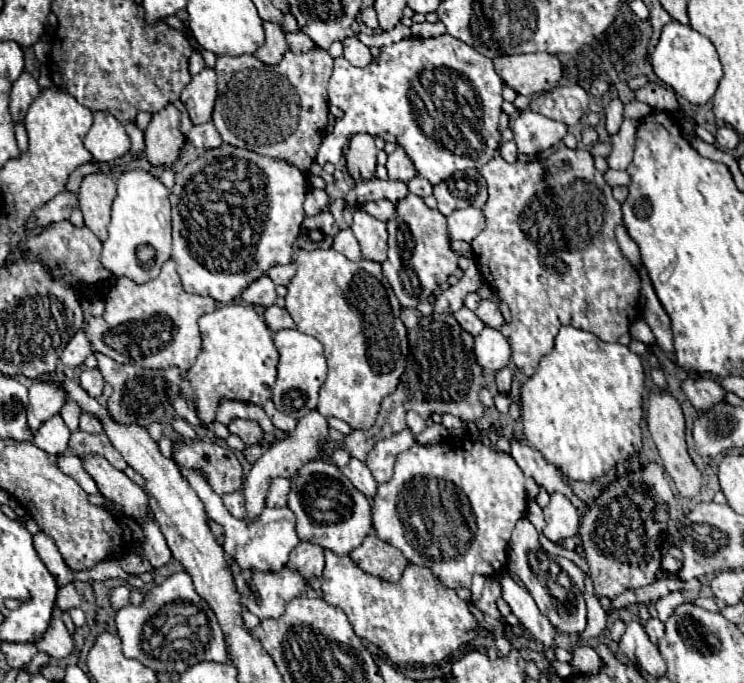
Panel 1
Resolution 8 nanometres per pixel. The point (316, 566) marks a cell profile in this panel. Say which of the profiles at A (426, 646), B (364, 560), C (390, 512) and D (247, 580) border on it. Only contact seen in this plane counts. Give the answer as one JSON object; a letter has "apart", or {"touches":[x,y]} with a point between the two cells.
{"A":{"touches":[324,562]},"B":"apart","C":"apart","D":{"touches":[297,570]}}

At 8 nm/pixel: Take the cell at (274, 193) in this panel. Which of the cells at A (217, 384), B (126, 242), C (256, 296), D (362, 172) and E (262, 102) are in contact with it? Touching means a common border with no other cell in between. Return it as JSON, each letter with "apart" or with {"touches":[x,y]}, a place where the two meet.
{"A":{"touches":[228,303]},"B":{"touches":[171,223]},"C":{"touches":[251,284]},"D":"apart","E":{"touches":[266,155]}}

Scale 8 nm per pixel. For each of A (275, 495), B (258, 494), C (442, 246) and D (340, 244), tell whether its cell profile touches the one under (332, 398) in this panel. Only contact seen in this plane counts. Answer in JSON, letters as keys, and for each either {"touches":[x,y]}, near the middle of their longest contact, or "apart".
{"A":"apart","B":{"touches":[321,414]},"C":{"touches":[391,287]},"D":{"touches":[346,256]}}

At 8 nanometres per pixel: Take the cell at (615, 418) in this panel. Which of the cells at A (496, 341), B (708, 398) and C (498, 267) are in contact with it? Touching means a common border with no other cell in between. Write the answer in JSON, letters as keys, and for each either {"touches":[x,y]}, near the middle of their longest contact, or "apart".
{"A":"apart","B":"apart","C":{"touches":[575,327]}}

